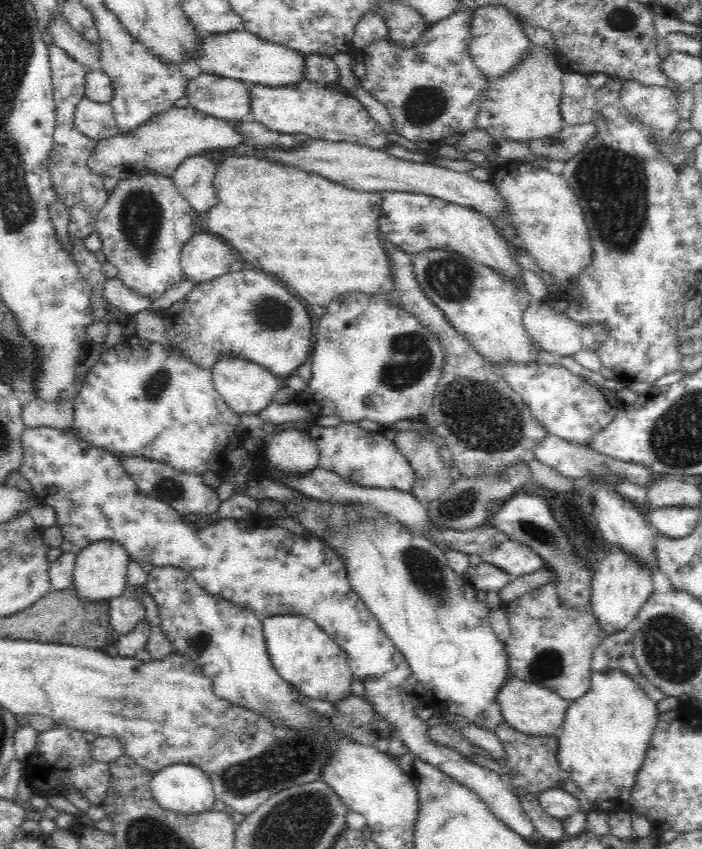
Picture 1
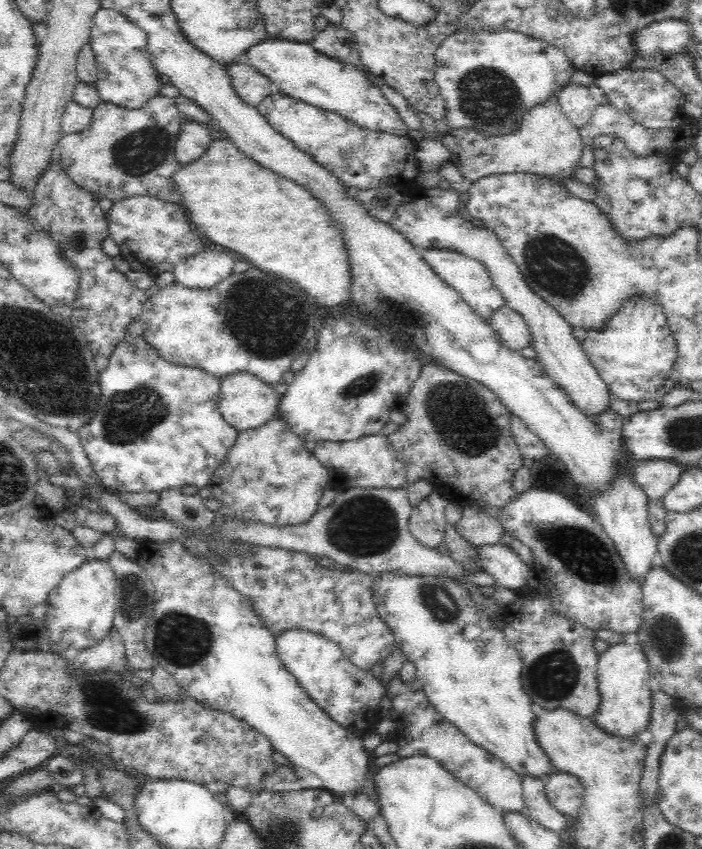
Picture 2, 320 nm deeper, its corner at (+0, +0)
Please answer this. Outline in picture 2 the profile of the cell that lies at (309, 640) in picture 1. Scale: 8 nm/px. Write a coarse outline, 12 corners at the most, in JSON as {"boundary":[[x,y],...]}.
{"boundary":[[276,638],[286,671],[350,733],[376,726],[384,686],[328,638]]}

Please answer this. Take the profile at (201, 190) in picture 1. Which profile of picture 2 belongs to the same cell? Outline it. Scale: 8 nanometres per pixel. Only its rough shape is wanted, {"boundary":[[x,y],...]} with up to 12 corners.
{"boundary":[[184,117],[173,144],[177,165],[192,162],[207,150],[209,127]]}

